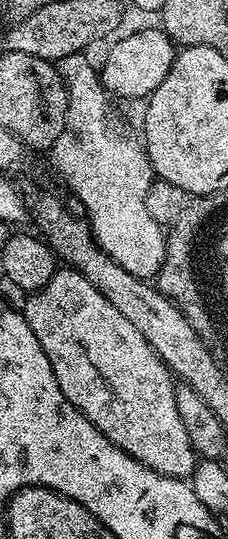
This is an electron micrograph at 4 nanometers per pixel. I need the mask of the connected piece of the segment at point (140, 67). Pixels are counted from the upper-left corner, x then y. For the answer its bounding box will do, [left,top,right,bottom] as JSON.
[100,26,178,100]

